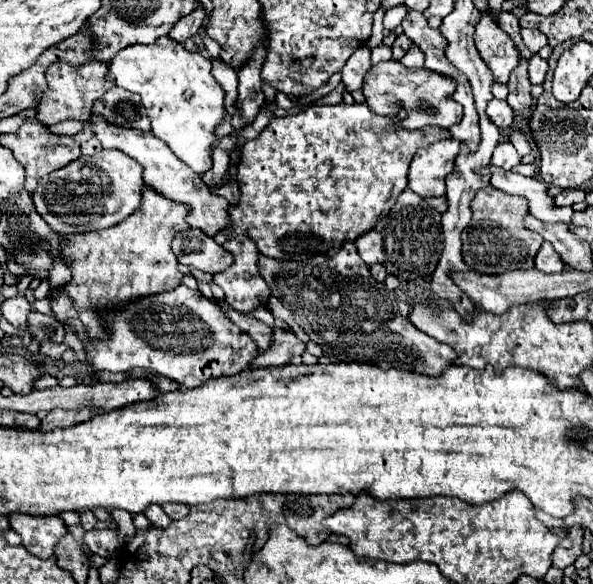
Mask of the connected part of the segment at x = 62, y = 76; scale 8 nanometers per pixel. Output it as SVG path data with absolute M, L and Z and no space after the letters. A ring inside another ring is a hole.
M88 59L84 65L74 67L66 61L56 61L46 69L46 81L48 81L48 89L42 95L40 103L38 103L38 121L44 125L56 125L60 121L66 119L78 119L78 121L88 121L90 119L90 111L92 111L92 103L96 99L104 99L104 93L108 89L112 89L114 85L106 79L108 73L108 65L96 59Z

